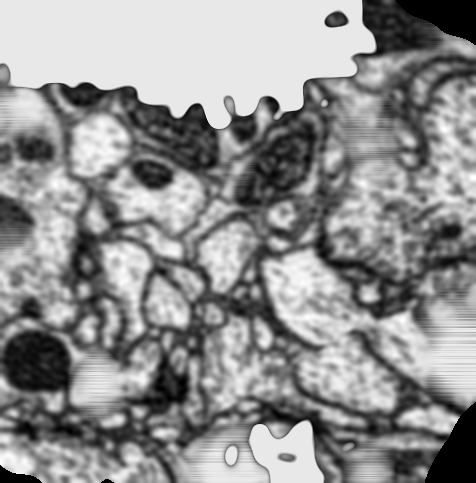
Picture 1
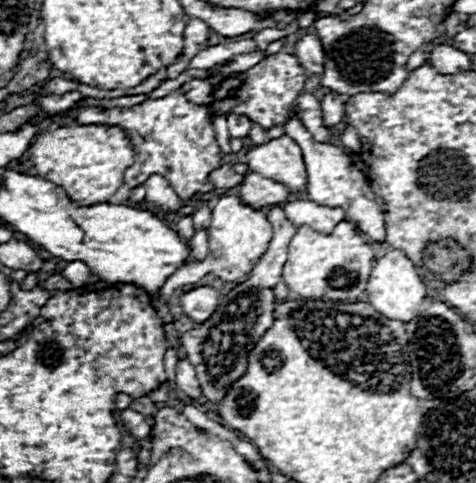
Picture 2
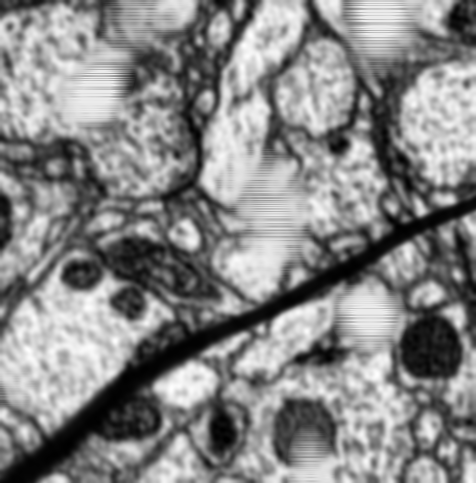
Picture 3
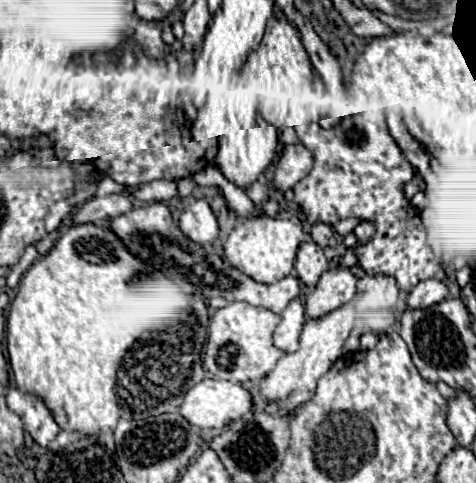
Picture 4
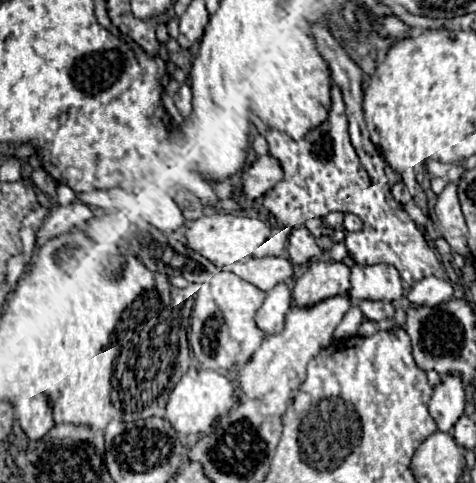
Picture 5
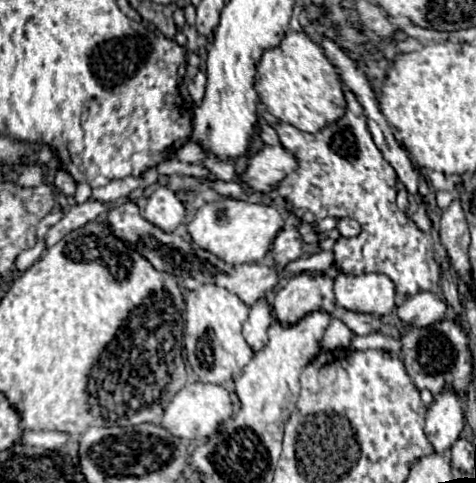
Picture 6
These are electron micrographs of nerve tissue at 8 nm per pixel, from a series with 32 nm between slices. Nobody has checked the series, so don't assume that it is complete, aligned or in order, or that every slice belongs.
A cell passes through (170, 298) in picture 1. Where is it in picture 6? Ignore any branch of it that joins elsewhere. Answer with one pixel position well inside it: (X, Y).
(304, 292)

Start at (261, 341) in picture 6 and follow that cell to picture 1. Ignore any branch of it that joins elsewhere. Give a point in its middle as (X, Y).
(163, 247)

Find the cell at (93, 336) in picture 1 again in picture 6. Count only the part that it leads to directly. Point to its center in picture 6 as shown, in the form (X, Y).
(363, 324)

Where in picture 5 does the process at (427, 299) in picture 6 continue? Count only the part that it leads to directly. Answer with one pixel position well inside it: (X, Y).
(432, 290)

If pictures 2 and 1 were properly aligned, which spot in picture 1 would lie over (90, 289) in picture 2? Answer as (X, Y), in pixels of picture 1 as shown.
(365, 272)

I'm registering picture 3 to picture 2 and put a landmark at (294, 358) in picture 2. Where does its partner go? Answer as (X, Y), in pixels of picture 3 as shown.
(135, 330)

